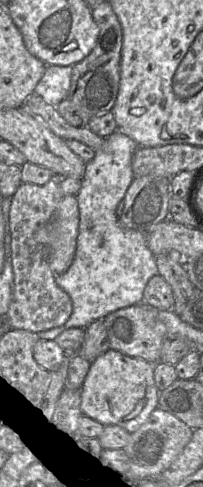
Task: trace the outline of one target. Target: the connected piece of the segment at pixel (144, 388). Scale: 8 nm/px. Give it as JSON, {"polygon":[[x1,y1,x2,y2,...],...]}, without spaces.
{"polygon":[[108,349,91,362,80,388,82,414,104,426,119,426,129,433,137,431,158,407,159,391,155,386,153,368,153,364,143,359]]}

